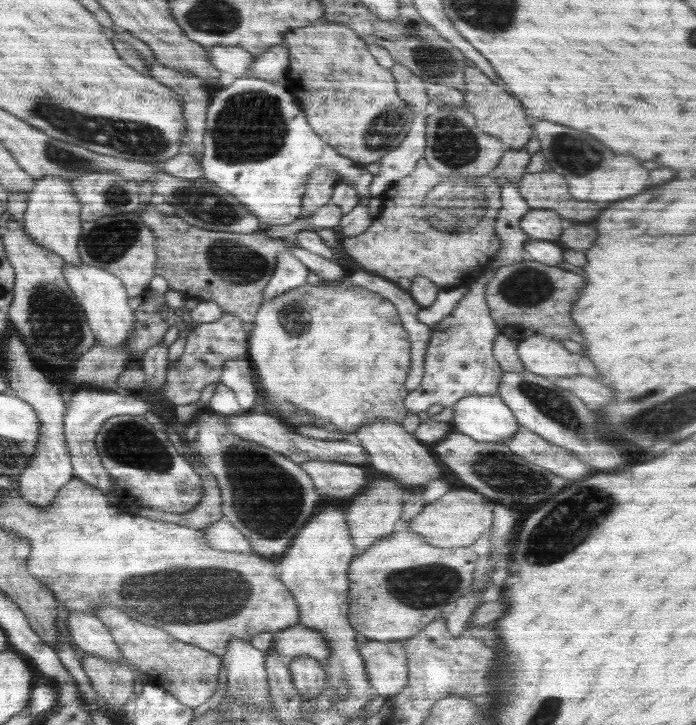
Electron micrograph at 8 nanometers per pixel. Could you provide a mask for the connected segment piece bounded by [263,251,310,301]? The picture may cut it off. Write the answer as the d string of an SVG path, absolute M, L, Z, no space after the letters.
M288 251L280 254L274 272L268 284L264 287L263 300L270 300L300 286L306 282L309 271L306 265L302 264L298 258L290 255Z

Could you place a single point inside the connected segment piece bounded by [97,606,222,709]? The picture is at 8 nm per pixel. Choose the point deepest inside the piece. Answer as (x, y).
(190, 673)

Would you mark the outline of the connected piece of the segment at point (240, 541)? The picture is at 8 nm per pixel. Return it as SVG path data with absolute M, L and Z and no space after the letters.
M220 520L202 529L203 539L212 547L224 552L252 552L250 541L226 520Z

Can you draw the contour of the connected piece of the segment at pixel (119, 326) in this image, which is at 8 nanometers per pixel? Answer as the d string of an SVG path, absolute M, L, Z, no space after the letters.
M65 263L63 277L84 311L84 316L95 336L96 344L112 348L126 344L135 322L122 281L111 272L84 263L78 266Z

